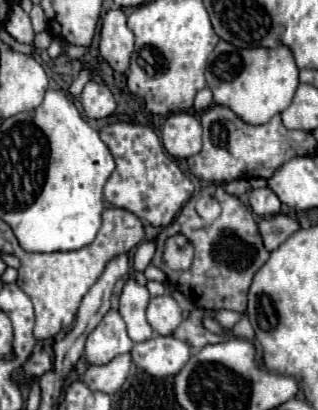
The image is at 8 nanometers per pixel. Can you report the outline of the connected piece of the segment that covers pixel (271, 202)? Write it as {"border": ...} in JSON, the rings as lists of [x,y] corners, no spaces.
{"border":[[[269,187],[253,189],[249,193],[249,205],[261,217],[269,217],[269,215],[279,213],[279,199],[277,199],[277,195]]]}

